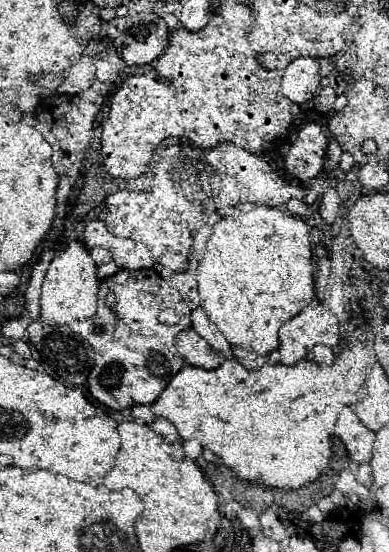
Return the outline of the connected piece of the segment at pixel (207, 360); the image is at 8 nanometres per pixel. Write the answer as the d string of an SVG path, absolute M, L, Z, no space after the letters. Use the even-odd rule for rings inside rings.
M185 329L183 333L177 335L177 351L187 359L189 365L197 365L205 369L213 369L219 365L217 353L193 329Z

